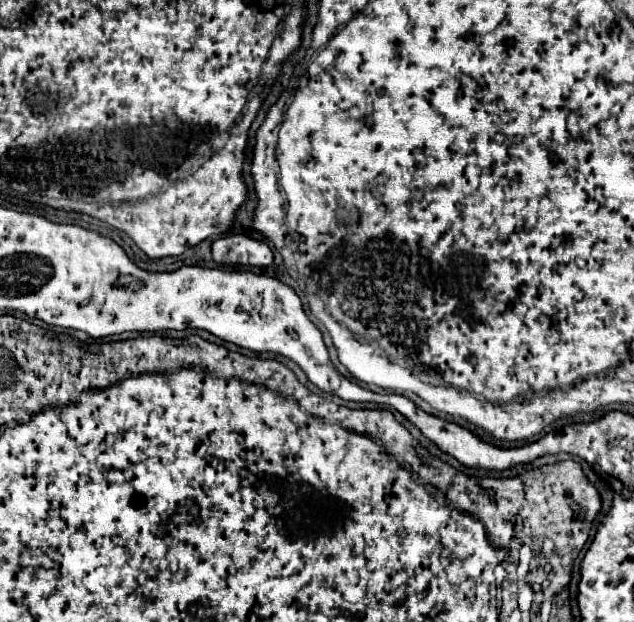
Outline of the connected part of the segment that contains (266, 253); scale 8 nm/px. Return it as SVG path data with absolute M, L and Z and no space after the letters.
M228 235L212 243L212 259L218 265L252 265L268 267L272 263L272 251L266 243L250 239L246 235Z

